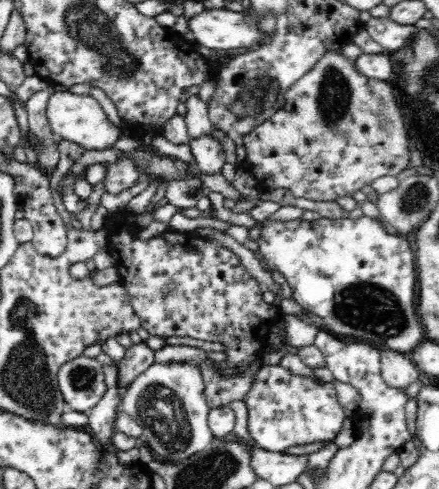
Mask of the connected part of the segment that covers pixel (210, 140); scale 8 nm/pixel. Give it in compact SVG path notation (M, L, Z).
M207 135L200 139L193 139L189 141L189 146L202 173L213 175L213 173L221 172L226 156L223 144L217 136Z

